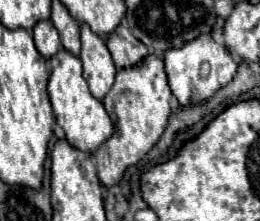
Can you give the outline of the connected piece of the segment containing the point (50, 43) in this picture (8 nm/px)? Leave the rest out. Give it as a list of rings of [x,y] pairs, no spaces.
[[[40,20],[34,30],[34,44],[38,48],[38,52],[44,56],[44,58],[52,58],[62,46],[60,46],[60,38],[58,38],[58,32],[56,28],[52,26],[50,20]]]

